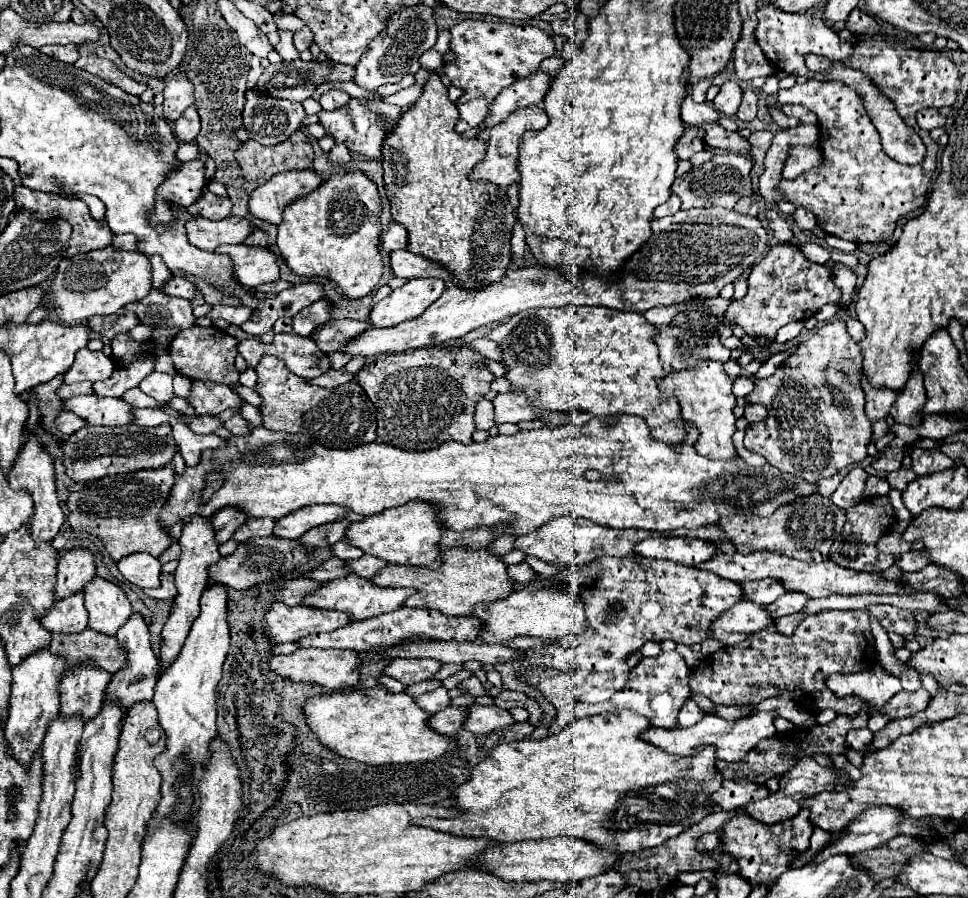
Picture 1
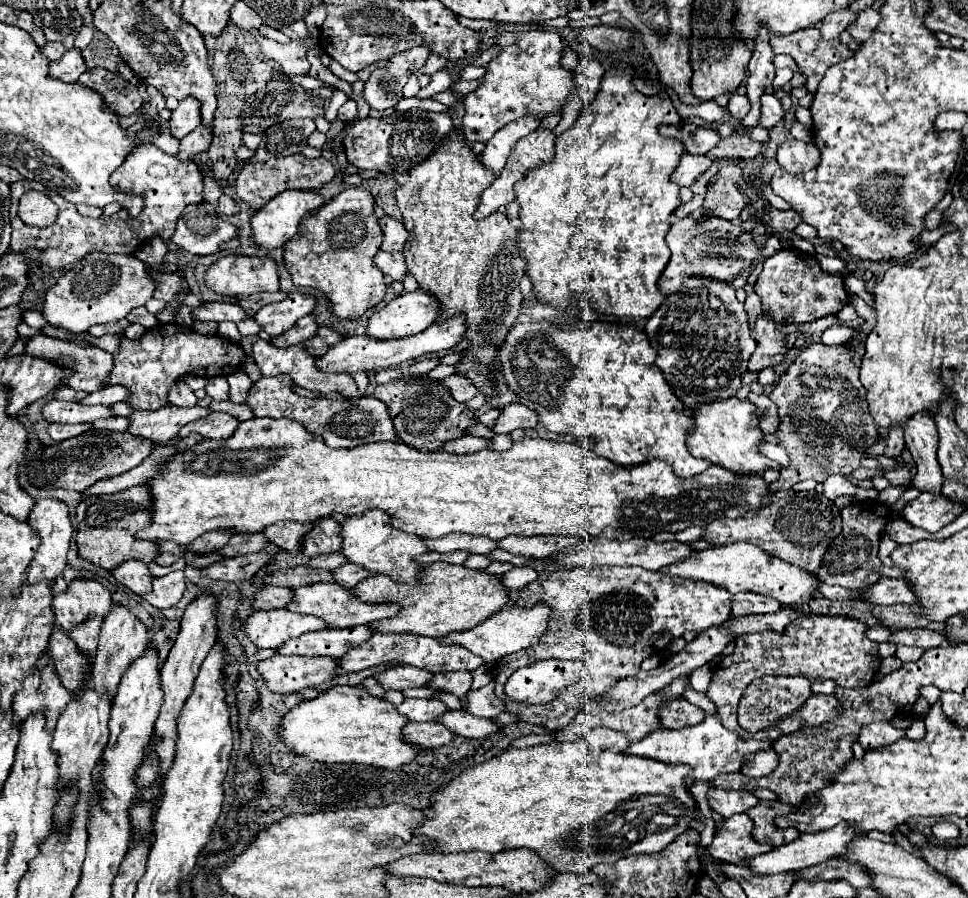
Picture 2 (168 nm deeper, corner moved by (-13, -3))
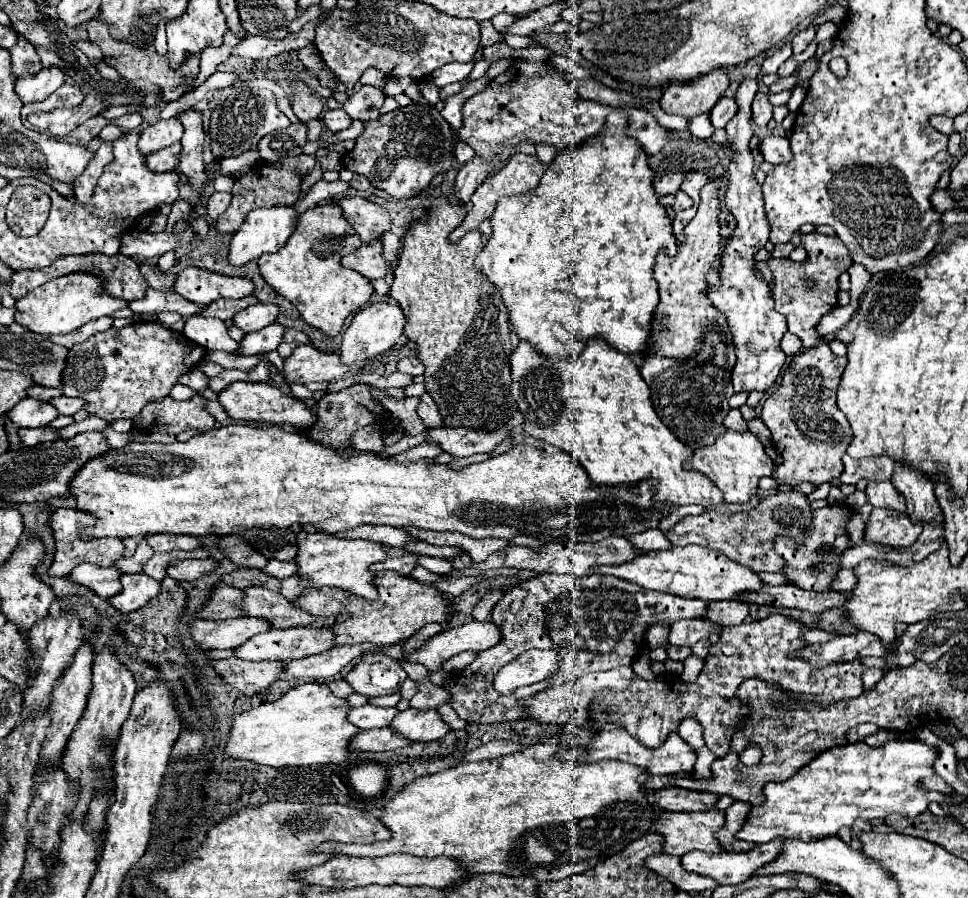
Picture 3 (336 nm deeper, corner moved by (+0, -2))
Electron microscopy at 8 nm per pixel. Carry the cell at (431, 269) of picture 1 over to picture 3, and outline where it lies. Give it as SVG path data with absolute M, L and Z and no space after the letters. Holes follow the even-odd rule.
M372 240L372 244L362 244L356 252L342 258L342 266L356 270L358 274L366 276L368 280L378 280L386 276L386 258L382 254L382 242Z

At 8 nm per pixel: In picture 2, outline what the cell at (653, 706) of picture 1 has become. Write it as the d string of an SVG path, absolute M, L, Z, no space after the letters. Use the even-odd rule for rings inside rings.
M689 675L679 677L677 681L669 683L665 689L645 697L645 701L641 701L639 705L633 705L617 713L603 711L601 725L623 731L631 741L639 741L641 737L647 737L649 733L661 727L661 721L657 721L657 713L661 711L661 705L665 705L665 701L683 699L687 687L689 687Z

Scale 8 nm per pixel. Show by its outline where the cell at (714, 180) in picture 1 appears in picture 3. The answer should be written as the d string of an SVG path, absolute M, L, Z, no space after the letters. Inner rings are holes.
M688 172L688 174L684 174L682 190L694 200L694 204L698 204L698 200L700 200L700 188L702 188L704 184L708 184L708 176L706 176L706 174Z

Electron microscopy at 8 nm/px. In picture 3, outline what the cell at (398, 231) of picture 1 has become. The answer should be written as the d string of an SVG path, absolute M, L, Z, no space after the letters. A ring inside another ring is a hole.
M344 196L340 200L332 200L332 204L340 206L344 218L354 226L362 242L382 238L382 234L392 226L388 212L380 204L374 204L366 198Z

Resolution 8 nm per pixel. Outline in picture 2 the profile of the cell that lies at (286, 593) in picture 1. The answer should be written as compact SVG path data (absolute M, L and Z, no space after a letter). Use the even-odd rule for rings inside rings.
M265 585L255 601L253 601L253 609L285 609L285 605L289 605L289 601L293 601L293 591L287 587L277 587L277 585Z

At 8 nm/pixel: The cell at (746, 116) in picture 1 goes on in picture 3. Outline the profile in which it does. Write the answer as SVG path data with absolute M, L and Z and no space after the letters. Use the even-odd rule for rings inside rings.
M758 92L754 96L754 102L752 102L752 122L758 124L758 126L766 126L772 118L772 104L768 100L768 94L764 92Z

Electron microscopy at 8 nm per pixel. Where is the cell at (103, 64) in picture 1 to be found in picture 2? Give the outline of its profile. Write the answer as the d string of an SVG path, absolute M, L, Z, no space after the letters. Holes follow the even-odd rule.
M95 67L95 69L85 71L79 77L79 83L103 93L109 107L121 117L133 115L143 105L143 97L139 95L137 85L123 81L119 77L119 73L111 73L103 67Z

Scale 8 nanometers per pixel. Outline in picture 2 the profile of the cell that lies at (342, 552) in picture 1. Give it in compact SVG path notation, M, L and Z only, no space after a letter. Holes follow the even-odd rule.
M341 551L331 553L331 555L317 555L317 557L313 557L309 561L311 567L321 567L321 569L337 569L337 567L341 567L345 563L347 563L347 557Z

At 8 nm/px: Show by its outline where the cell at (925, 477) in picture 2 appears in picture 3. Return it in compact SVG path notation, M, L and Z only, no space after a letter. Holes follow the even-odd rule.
M896 464L894 474L892 474L892 484L898 492L904 494L906 498L906 508L908 508L908 518L916 524L944 524L944 516L940 512L938 500L934 496L934 484L930 478L924 474Z

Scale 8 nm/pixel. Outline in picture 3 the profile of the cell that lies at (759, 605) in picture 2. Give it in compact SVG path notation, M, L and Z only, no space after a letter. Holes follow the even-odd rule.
M738 600L710 602L706 618L718 626L736 626L748 618L748 604Z

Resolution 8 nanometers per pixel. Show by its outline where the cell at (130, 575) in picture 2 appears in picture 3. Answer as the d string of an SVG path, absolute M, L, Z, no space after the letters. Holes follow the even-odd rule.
M78 564L68 574L70 582L90 588L100 598L110 598L120 592L122 584L118 578L120 578L120 572L116 568L100 568L92 564Z

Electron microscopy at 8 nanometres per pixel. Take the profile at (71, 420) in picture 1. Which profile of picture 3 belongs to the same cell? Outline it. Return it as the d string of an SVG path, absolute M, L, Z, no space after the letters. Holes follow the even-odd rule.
M20 428L18 430L20 442L22 446L36 446L36 444L44 444L44 442L52 442L58 438L58 432L52 428Z

